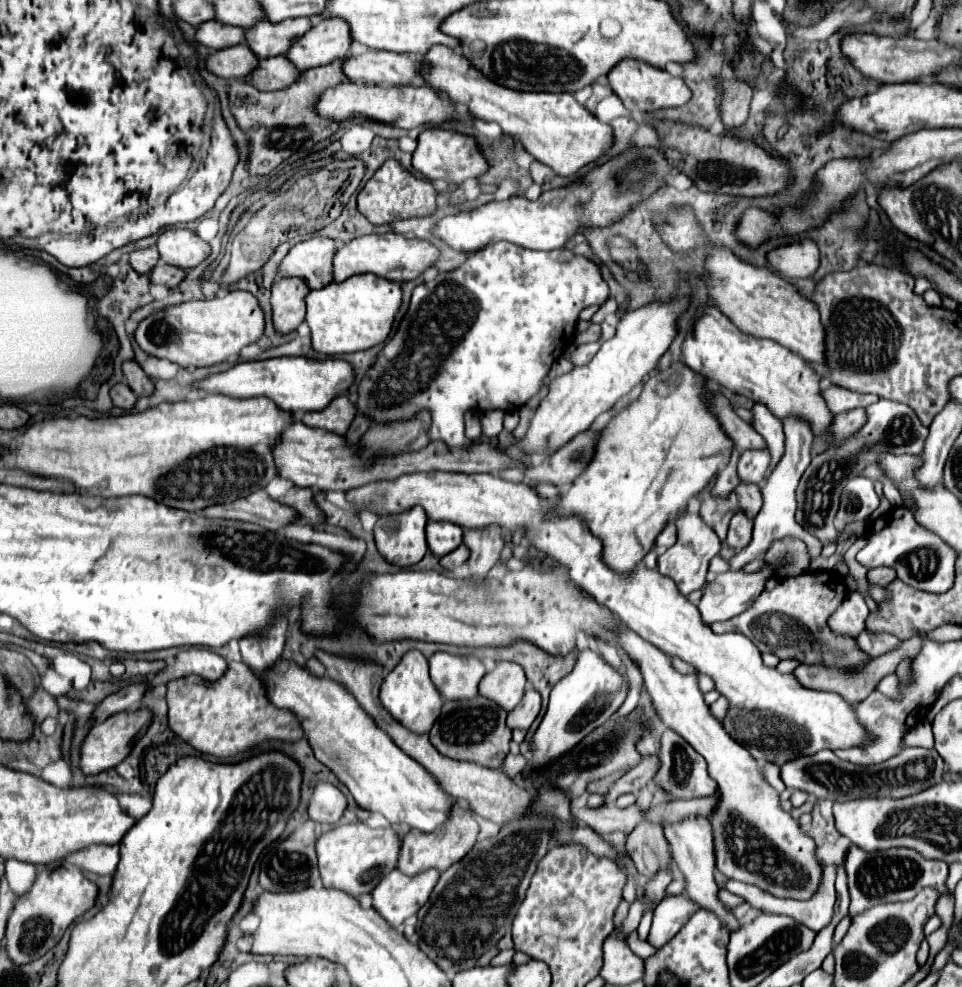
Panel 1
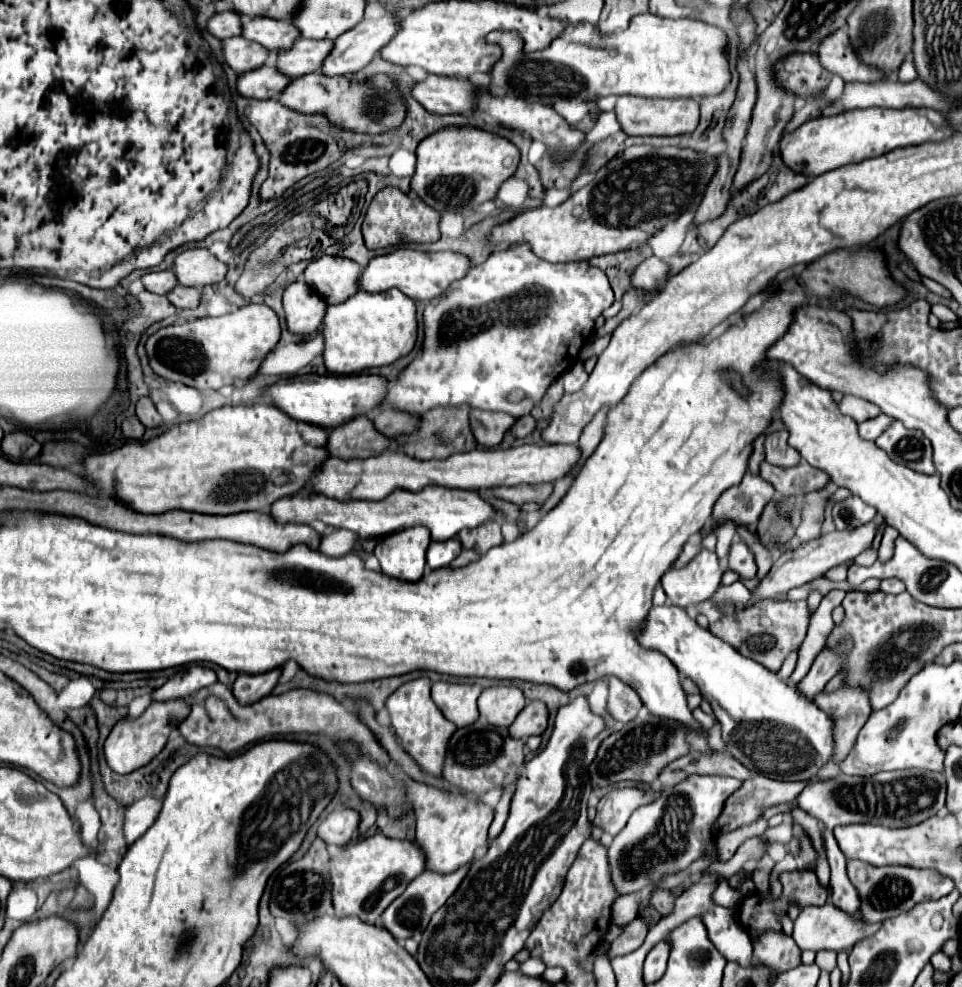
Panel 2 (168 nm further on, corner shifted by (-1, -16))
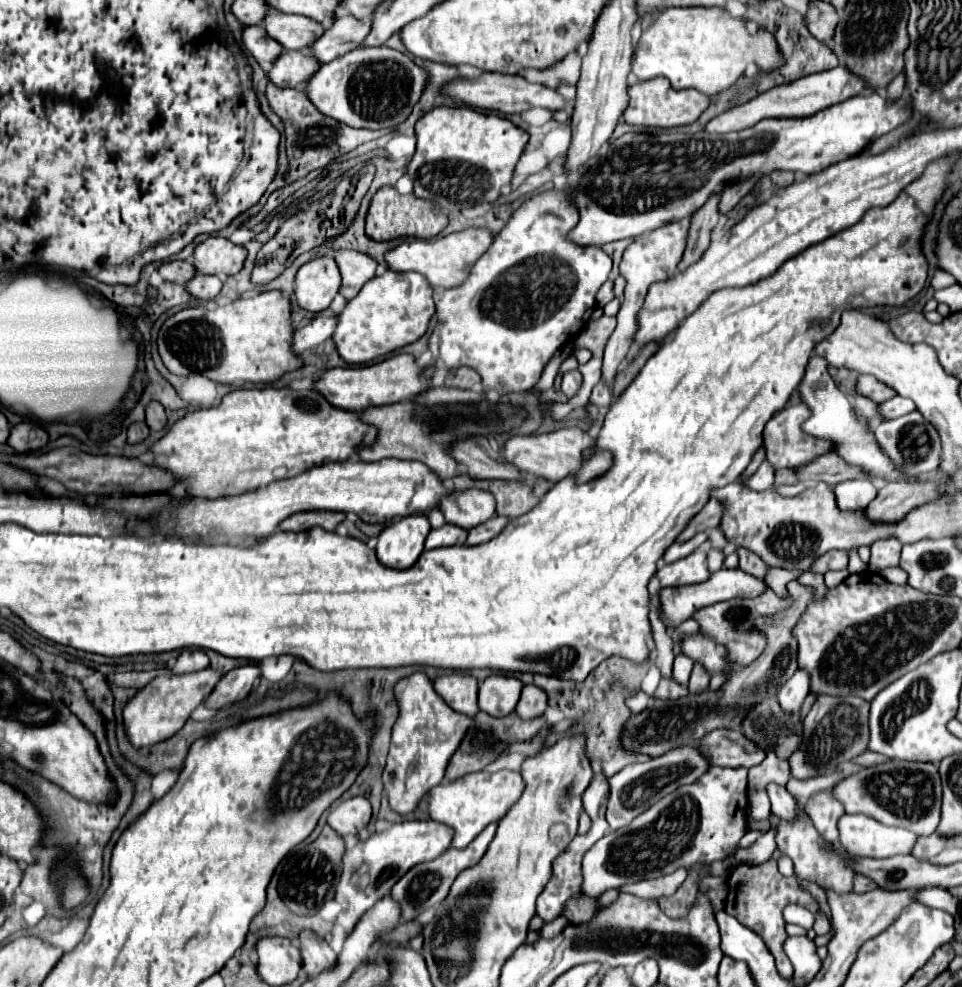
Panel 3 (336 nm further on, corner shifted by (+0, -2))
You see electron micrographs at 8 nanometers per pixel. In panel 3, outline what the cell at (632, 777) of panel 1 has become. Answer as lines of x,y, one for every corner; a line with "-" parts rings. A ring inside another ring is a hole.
714,730
698,742
698,748
714,766
752,768
766,758
766,750
748,742
740,730

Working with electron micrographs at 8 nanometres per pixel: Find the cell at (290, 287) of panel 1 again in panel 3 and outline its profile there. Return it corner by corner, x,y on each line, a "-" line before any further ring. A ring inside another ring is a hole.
332,256
306,262
296,274
296,300
308,312
322,312
340,290
340,270

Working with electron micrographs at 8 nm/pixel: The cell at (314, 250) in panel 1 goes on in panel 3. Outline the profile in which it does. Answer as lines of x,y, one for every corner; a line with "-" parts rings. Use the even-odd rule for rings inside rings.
338,250
334,254
334,260
342,274
340,294
346,300
354,298
362,290
364,282
368,282
376,276
378,262
374,258
368,258
366,254
356,254
354,250

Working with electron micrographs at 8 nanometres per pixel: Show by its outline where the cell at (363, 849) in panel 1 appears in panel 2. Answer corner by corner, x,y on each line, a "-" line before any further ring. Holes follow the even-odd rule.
375,834
355,844
347,844
341,854
331,856
329,860
335,914
357,916
363,922
373,924
383,914
383,910
407,888
407,884
423,870
425,856
413,842
403,842

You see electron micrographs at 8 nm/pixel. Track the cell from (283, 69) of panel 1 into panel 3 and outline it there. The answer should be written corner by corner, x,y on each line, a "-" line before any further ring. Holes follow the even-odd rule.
388,46
356,48
342,58
322,64
322,68
308,80
306,92
322,114
352,128
378,130
394,128
410,116
428,84
428,78
426,70
416,66
410,56
398,50

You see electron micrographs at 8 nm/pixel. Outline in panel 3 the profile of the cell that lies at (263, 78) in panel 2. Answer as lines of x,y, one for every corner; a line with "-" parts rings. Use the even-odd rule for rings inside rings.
284,50
282,56
272,64
268,78
282,88
296,88
306,84
312,74
316,74
320,62
302,50

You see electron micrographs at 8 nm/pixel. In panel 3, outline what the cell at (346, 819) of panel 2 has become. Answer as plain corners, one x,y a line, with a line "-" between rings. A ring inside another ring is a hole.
356,796
350,800
340,802
328,816
328,824
340,834
340,836
348,836
348,834
358,834
360,830
364,830
368,826
372,818
372,808
370,802
364,796

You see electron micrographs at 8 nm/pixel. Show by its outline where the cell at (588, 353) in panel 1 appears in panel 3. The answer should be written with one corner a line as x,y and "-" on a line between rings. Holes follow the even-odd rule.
572,370
572,372
564,374
564,378
562,378
562,392
566,394
566,398
572,398
578,392
580,384
582,384
582,374
578,370

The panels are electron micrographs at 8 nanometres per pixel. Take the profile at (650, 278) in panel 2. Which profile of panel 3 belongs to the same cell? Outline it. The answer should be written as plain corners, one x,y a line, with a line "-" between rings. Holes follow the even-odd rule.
690,218
666,224
658,230
654,230
654,232
638,236
624,250
624,256
622,256
622,262
620,262
620,274
626,278
624,302
622,302
620,312
616,314
618,326
606,342
604,364
602,364
602,376
608,382
608,386
614,384
614,376
616,376
620,364
624,362
624,358
628,356
628,352
632,348
632,334
636,334
636,312
640,312
640,306
644,304
644,294
648,294
648,286
652,282
666,282
668,278
672,278
672,274
676,274
678,262
682,260
682,254
684,254
684,248
686,248
688,226
690,226

